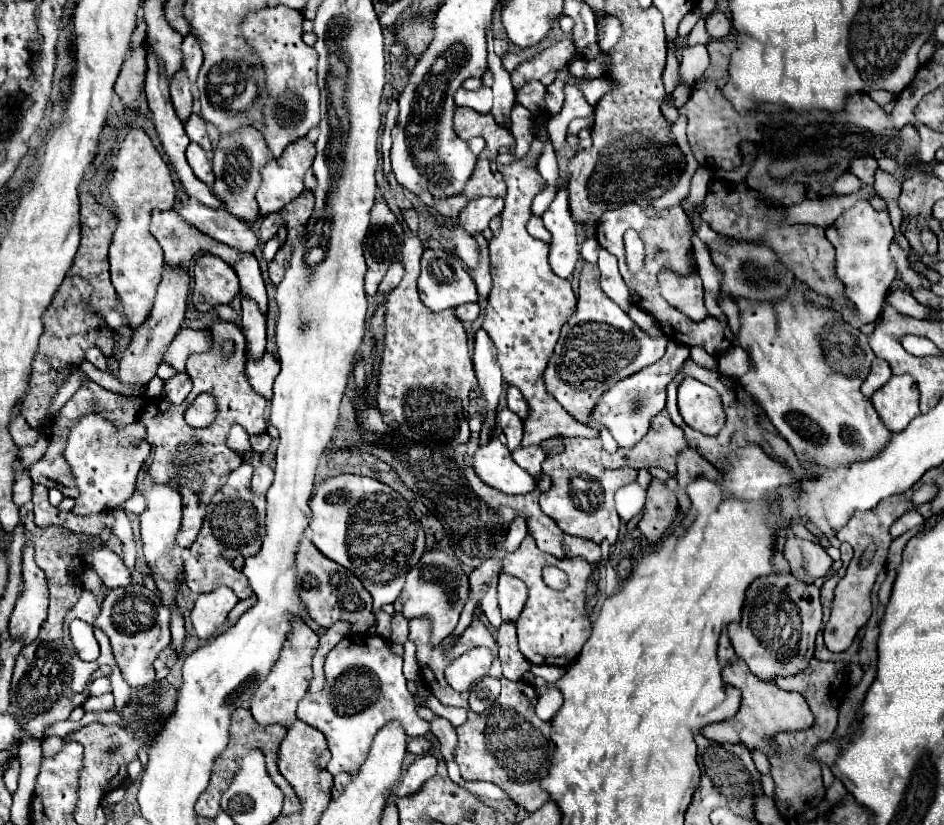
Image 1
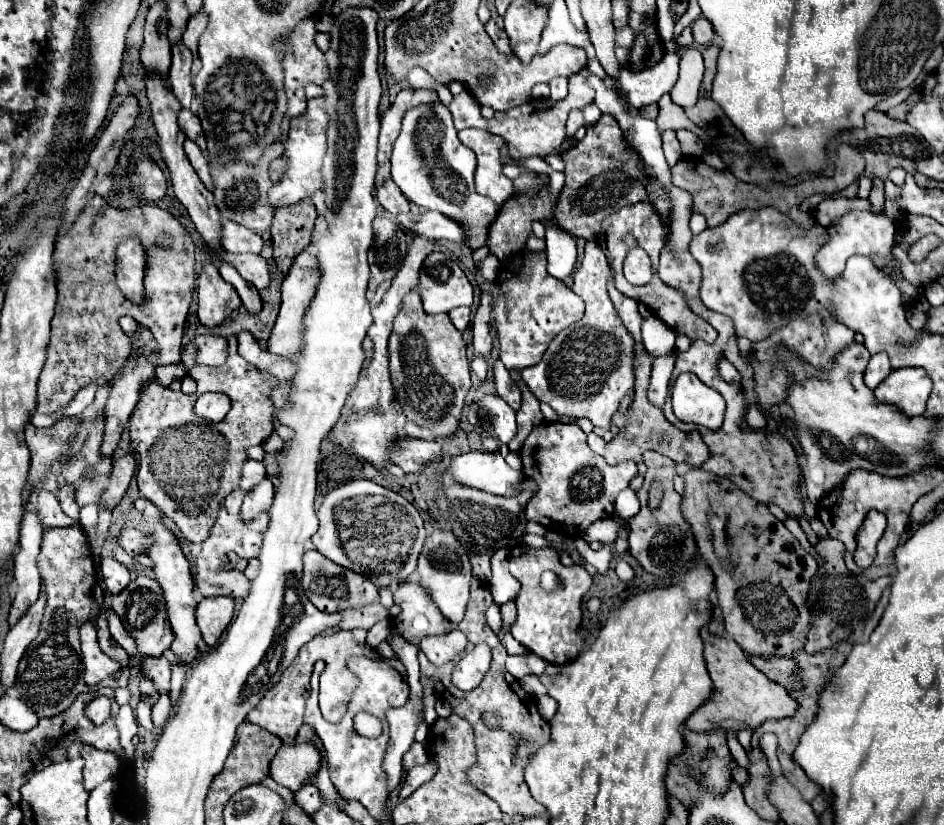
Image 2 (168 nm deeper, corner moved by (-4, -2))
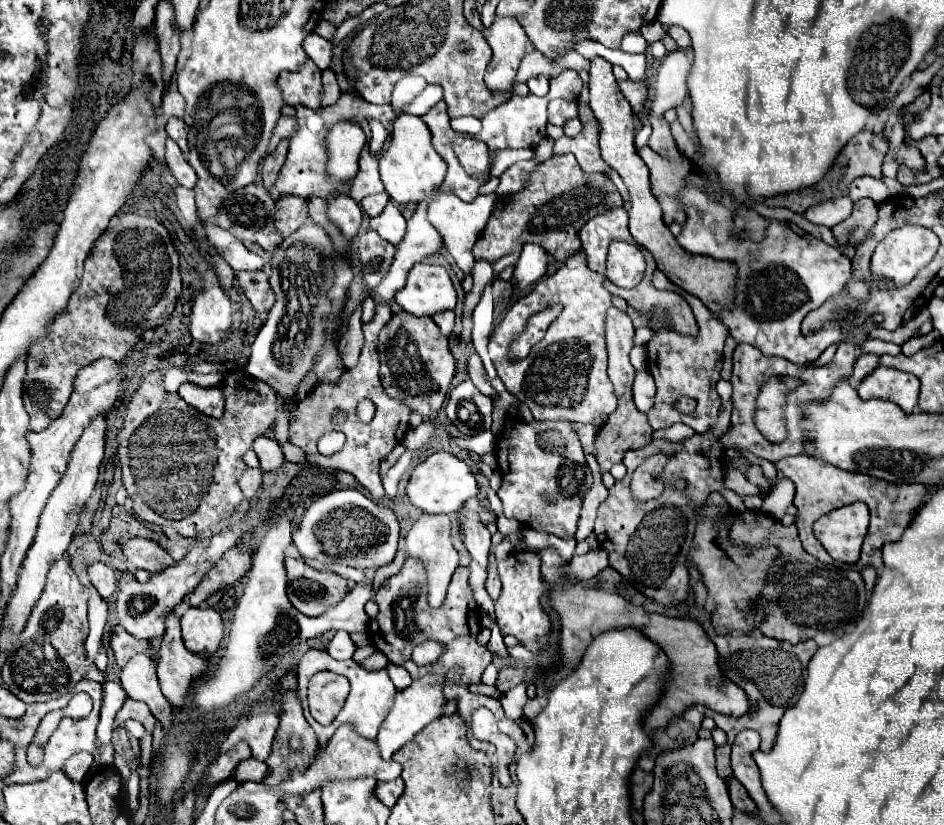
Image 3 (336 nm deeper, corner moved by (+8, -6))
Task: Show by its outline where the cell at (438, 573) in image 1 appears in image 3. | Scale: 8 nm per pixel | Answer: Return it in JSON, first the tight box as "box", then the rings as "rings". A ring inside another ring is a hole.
{"box":[402,514,458,608],"rings":[[[422,514],[402,542],[402,548],[406,550],[408,556],[416,556],[424,560],[424,564],[428,566],[428,602],[434,608],[438,608],[440,602],[444,602],[450,578],[458,568],[458,552],[452,546],[450,532],[452,532],[452,518],[448,514]]]}

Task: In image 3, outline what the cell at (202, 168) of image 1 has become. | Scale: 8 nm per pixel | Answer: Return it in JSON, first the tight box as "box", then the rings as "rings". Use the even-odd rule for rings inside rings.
{"box":[166,140,196,188],"rings":[[[166,140],[166,164],[172,172],[172,176],[176,178],[176,182],[184,188],[194,188],[196,184],[196,172],[192,170],[192,166],[184,160],[180,148],[176,148],[174,140]]]}

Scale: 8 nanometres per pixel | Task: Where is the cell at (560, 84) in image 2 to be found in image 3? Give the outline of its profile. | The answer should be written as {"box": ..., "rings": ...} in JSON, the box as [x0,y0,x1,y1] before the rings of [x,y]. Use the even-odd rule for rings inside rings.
{"box":[528,76,548,96],"rings":[[[536,76],[536,78],[530,78],[528,82],[528,88],[532,94],[536,96],[544,96],[548,92],[548,78],[546,76]]]}

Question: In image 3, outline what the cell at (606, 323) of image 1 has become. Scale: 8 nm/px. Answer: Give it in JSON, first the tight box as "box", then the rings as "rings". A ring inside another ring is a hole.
{"box":[488,252,616,422],"rings":[[[576,252],[554,276],[540,280],[532,292],[522,296],[494,326],[488,342],[490,360],[508,392],[526,404],[536,420],[592,422],[596,416],[616,410],[616,394],[606,376],[608,353],[604,326],[606,310],[612,306],[612,294],[602,282],[604,276],[592,272],[584,254]],[[552,304],[562,304],[560,316],[548,326],[546,336],[524,360],[512,362],[508,356],[512,340],[525,330],[532,314]]]}

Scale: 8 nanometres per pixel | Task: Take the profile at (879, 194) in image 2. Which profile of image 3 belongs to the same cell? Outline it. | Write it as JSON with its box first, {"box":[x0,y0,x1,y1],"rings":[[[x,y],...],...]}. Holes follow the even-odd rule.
{"box":[832,198,878,248],"rings":[[[862,198],[854,204],[854,210],[848,220],[836,224],[832,228],[834,240],[840,246],[852,246],[856,248],[860,242],[864,242],[872,230],[872,226],[878,220],[878,206],[874,200]]]}

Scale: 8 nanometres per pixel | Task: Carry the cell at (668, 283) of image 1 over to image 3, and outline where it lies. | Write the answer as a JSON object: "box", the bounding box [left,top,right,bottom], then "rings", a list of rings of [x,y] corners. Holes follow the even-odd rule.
{"box":[646,272,728,432],"rings":[[[654,272],[652,284],[658,290],[670,290],[670,292],[680,294],[690,304],[694,318],[696,318],[696,324],[698,324],[698,334],[684,336],[684,334],[672,332],[672,330],[662,330],[660,322],[656,324],[650,320],[650,328],[654,332],[654,338],[646,344],[648,370],[654,376],[658,392],[656,392],[656,404],[648,412],[648,422],[654,430],[662,430],[662,426],[672,426],[676,422],[682,422],[682,424],[694,428],[694,432],[706,432],[718,420],[718,414],[720,414],[722,400],[716,392],[716,380],[720,378],[722,348],[728,338],[728,328],[696,296],[692,296],[686,290],[682,290],[680,286],[672,284],[662,272]],[[680,396],[688,396],[688,398],[696,400],[696,410],[692,414],[682,414],[674,408],[674,402]]]}

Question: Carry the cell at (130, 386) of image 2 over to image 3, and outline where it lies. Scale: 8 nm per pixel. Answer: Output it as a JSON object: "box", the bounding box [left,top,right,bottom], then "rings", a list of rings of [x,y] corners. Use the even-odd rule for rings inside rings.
{"box":[6,416,106,636],"rings":[[[98,416],[86,428],[86,432],[82,434],[82,440],[76,444],[64,478],[54,488],[54,492],[50,494],[50,498],[42,510],[38,532],[34,536],[32,546],[26,552],[26,558],[22,562],[22,570],[20,570],[20,576],[16,582],[16,590],[12,592],[10,604],[6,608],[6,622],[10,624],[14,636],[24,630],[24,624],[28,622],[28,616],[30,616],[36,600],[40,598],[42,590],[44,590],[44,582],[46,582],[46,574],[48,574],[50,566],[66,552],[66,548],[72,540],[74,528],[78,526],[82,506],[86,504],[86,500],[94,492],[94,486],[98,480],[98,470],[100,470],[100,464],[104,460],[104,432],[106,432],[106,420],[104,420],[104,416]]]}

